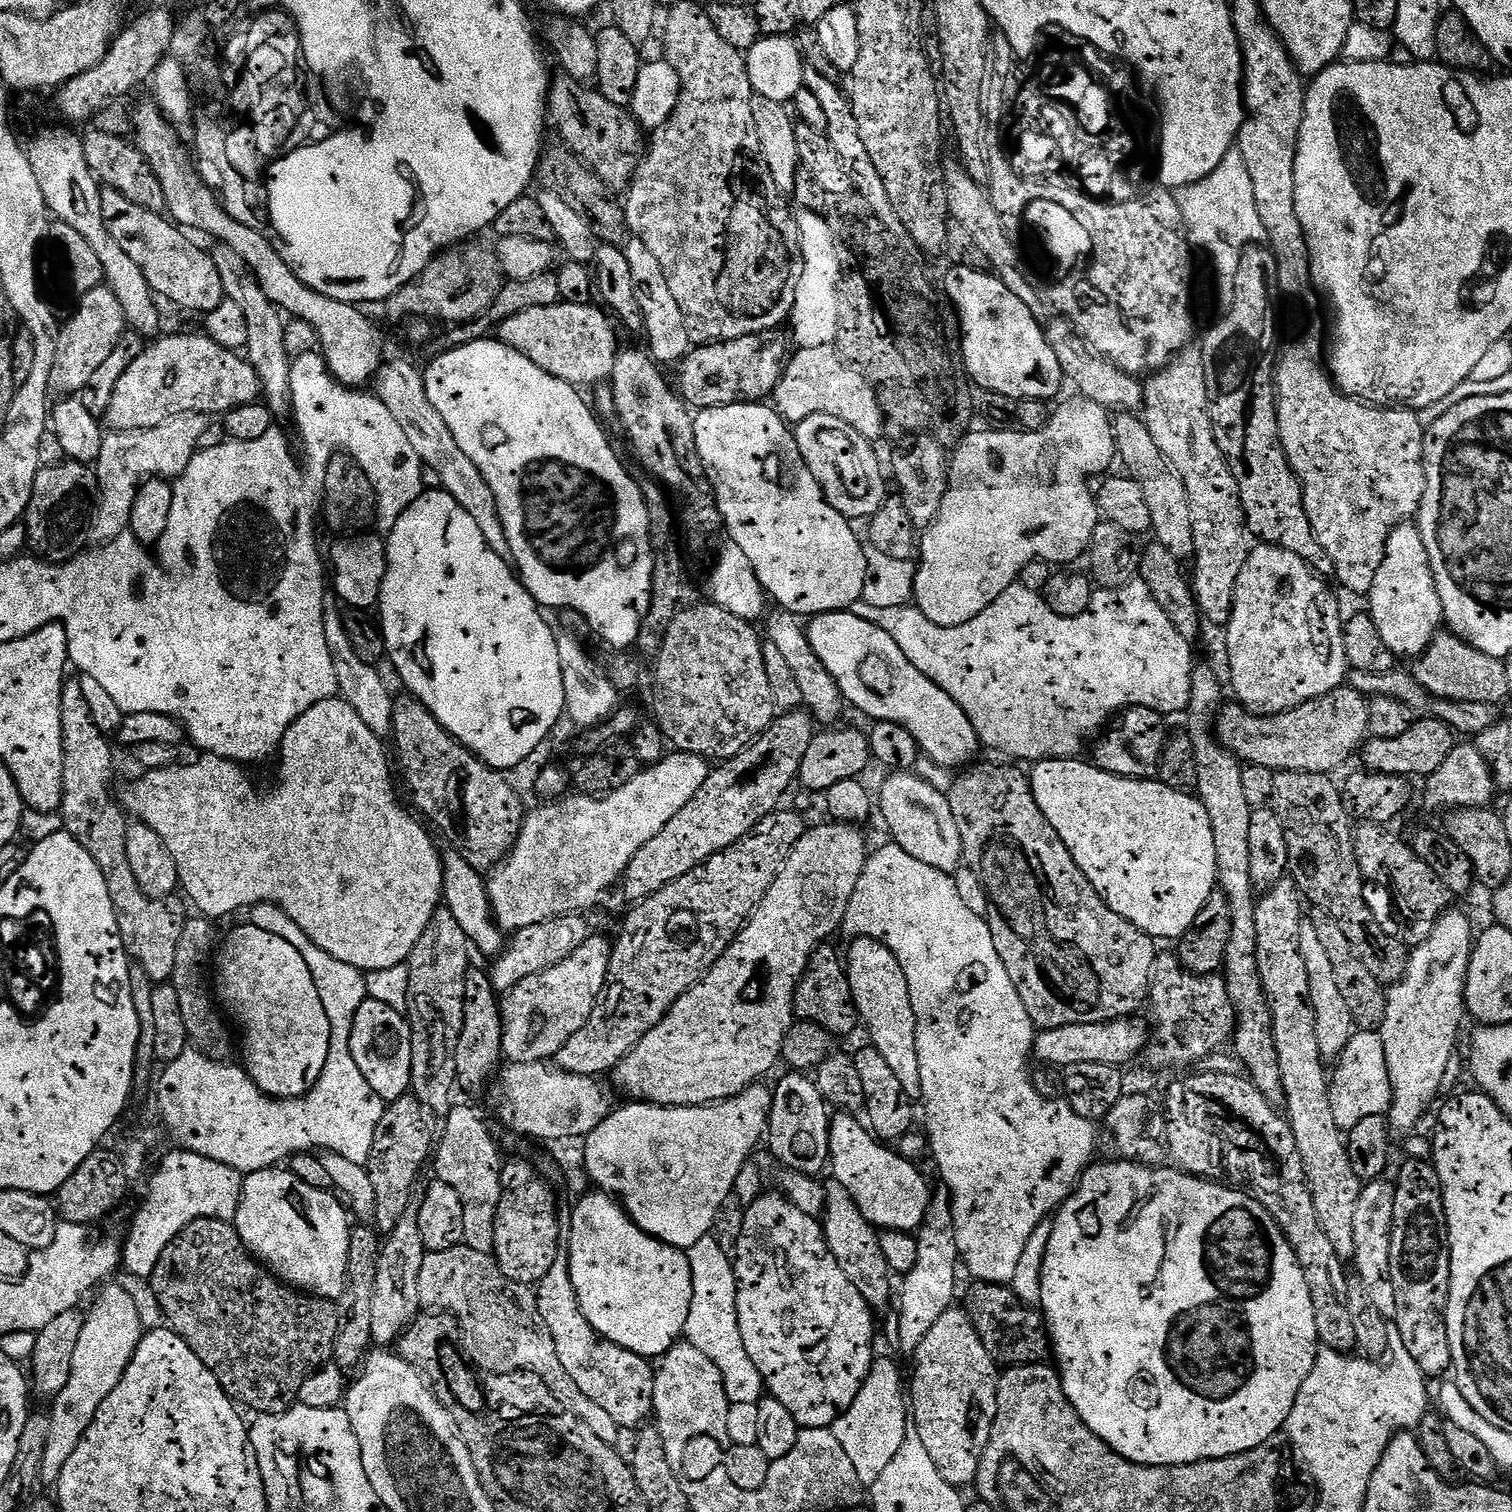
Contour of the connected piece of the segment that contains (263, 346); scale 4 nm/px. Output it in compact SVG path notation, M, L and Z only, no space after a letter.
M217 259L215 261L216 269L223 284L225 297L244 313L244 325L246 326L244 348L246 349L246 359L249 364L254 366L254 370L260 379L263 403L268 405L273 417L287 417L292 402L292 391L290 390L292 360L284 346L285 321L280 321L282 319L281 313L275 304L271 304L264 297L258 285L249 279L231 259L228 260Z

